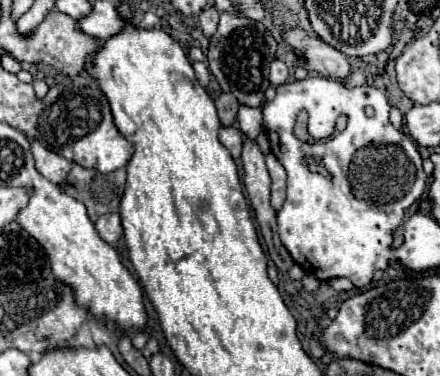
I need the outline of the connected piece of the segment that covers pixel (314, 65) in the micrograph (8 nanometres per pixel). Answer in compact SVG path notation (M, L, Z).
M293 28L283 34L285 42L295 50L297 56L305 56L305 62L299 60L299 66L305 70L315 70L325 78L337 78L345 80L351 66L343 52L337 52L329 44L307 36L301 28Z

